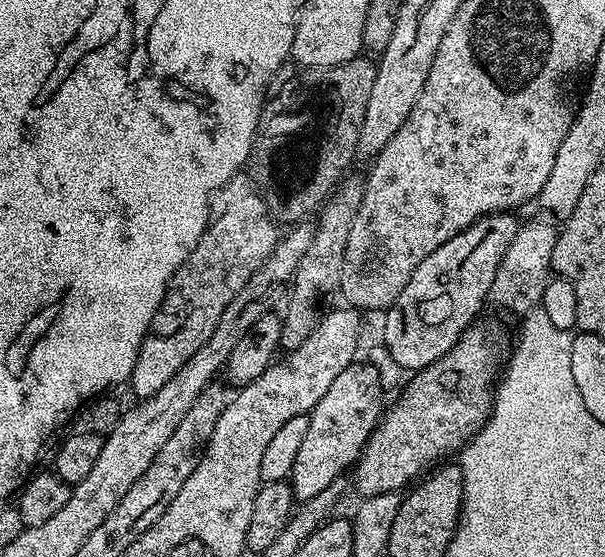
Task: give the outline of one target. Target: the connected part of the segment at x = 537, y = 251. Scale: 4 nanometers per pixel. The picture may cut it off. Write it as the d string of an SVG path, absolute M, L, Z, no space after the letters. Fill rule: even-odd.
M524 220L520 224L517 235L513 235L513 243L509 243L501 259L501 267L497 267L497 275L493 275L493 287L489 298L492 306L495 304L507 313L522 315L542 302L539 300L547 293L547 280L553 277L551 260L557 236L556 226L551 226L552 222L547 221Z

